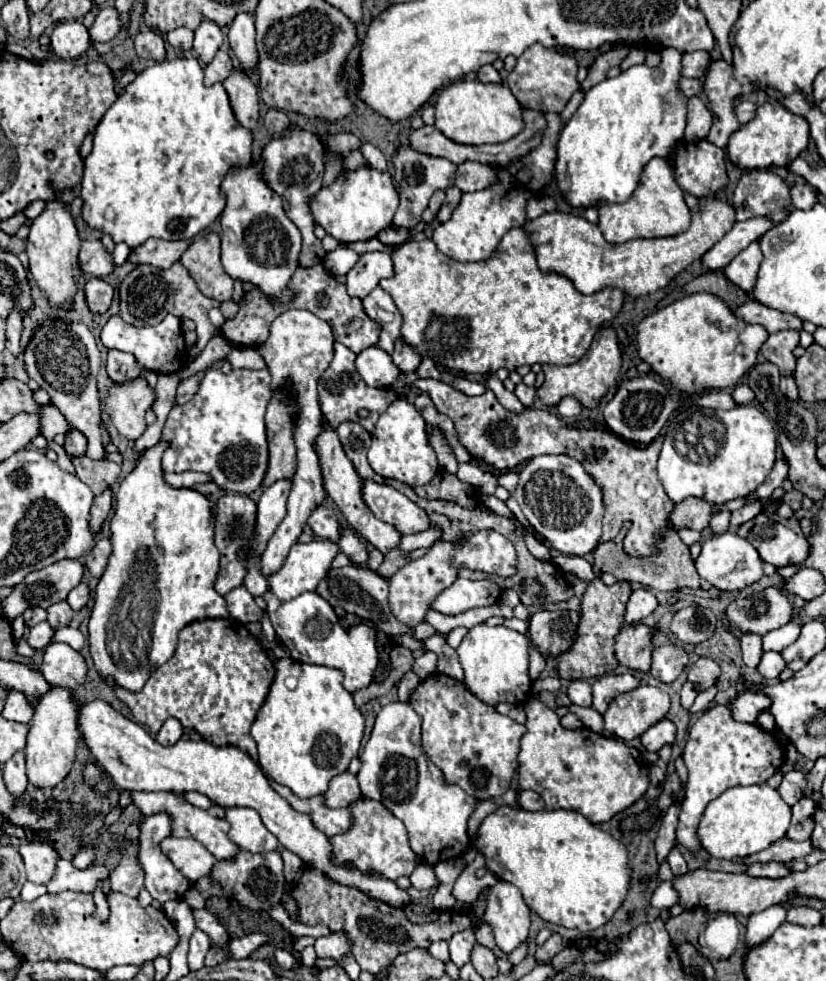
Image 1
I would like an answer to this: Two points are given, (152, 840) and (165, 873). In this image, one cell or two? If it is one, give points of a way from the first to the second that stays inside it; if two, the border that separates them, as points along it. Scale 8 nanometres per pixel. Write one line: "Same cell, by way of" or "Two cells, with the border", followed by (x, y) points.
Same cell, by way of (155, 857)

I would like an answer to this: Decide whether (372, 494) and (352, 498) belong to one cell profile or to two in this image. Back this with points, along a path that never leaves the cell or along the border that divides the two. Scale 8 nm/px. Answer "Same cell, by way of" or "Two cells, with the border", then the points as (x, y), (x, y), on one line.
Two cells, with the border (363, 480), (362, 499), (366, 507), (379, 520), (395, 527), (401, 533), (401, 536)

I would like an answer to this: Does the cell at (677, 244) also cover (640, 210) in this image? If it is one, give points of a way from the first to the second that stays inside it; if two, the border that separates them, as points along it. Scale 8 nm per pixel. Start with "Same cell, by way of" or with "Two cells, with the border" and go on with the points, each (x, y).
Two cells, with the border (598, 224), (604, 239), (611, 244), (626, 243), (626, 241), (633, 241), (634, 239), (669, 237), (683, 233), (688, 229), (691, 223), (691, 210)

